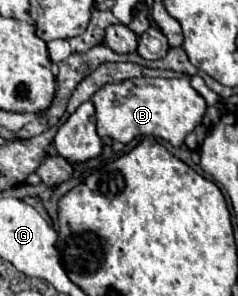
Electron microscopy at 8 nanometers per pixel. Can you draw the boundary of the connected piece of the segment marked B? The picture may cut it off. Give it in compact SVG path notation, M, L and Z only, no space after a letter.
M187 76L181 78L131 78L117 84L105 84L91 98L97 118L97 134L109 136L123 144L137 136L153 136L179 148L189 132L201 124L207 110L205 100L193 90Z

